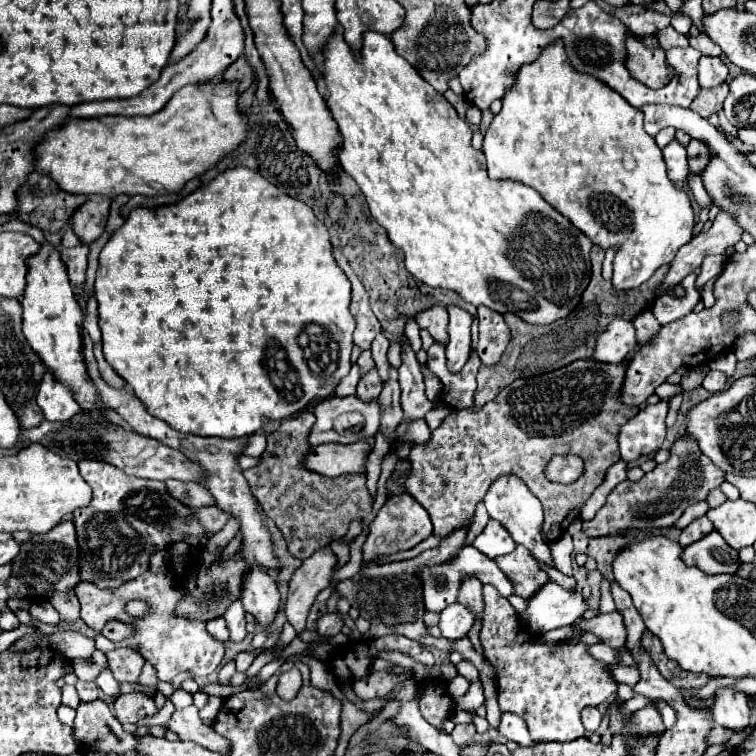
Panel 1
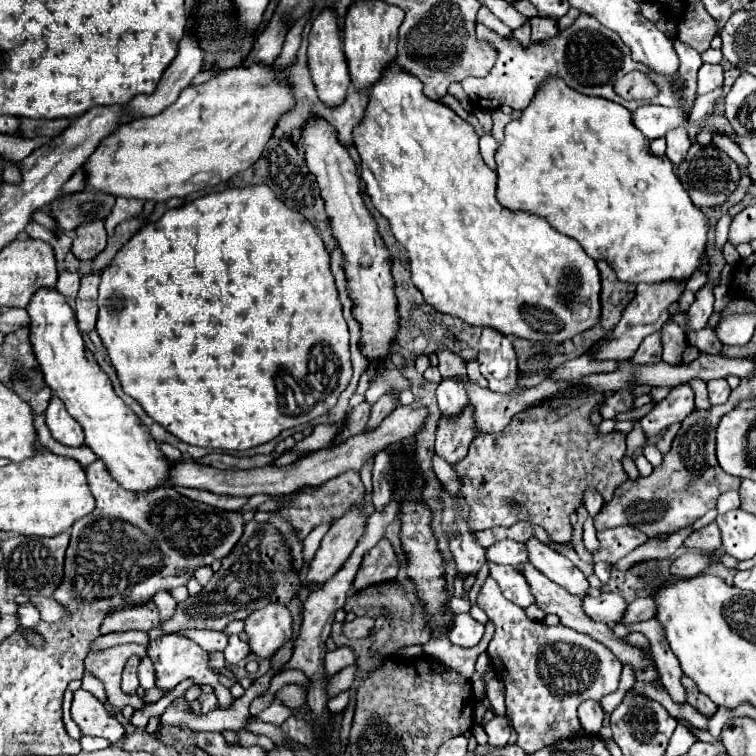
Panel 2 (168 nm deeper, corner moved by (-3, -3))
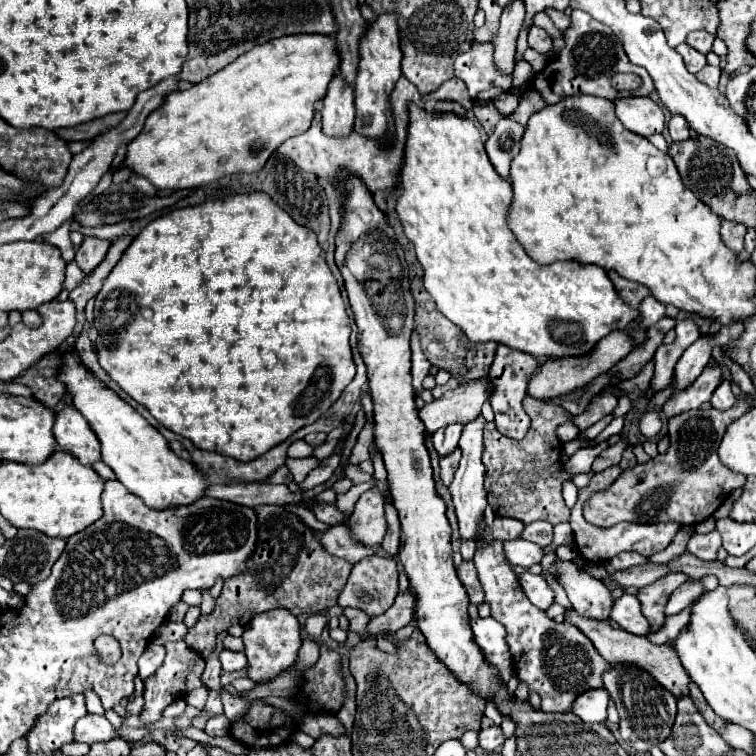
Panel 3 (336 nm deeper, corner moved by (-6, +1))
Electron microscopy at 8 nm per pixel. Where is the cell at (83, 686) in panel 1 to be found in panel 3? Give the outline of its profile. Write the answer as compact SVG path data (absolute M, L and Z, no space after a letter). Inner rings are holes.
M88 714L80 718L74 728L74 740L84 744L108 742L114 736L116 736L116 728L104 716L96 716L96 714Z

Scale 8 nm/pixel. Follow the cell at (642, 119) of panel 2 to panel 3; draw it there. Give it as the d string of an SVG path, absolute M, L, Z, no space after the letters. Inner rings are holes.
M648 96L638 98L618 98L614 100L616 116L634 134L650 136L664 130L664 112Z

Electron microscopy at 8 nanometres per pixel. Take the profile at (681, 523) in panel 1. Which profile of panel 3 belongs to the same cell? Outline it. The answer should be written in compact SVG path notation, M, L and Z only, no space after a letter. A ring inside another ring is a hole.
M622 552L622 554L618 554L616 558L608 560L604 566L606 566L608 574L614 574L614 572L618 572L618 570L626 570L626 568L630 568L630 566L638 566L638 564L646 564L646 562L648 562L648 560L646 560L644 556L640 556L640 554L636 554L636 552Z

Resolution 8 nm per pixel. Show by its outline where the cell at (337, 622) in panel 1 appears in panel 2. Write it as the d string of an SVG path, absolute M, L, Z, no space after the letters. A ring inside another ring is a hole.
M355 618L353 622L343 624L343 636L347 636L347 638L367 638L373 624L375 624L373 618Z

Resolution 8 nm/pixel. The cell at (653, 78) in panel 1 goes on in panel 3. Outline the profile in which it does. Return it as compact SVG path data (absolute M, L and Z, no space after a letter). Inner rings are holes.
M614 74L610 78L610 82L612 82L612 86L618 92L622 92L622 90L634 90L634 88L638 88L642 84L640 76L636 76L636 74Z

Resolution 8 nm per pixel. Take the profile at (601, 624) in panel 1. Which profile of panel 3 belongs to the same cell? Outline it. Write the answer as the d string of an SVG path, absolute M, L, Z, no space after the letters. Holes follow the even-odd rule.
M684 582L678 590L674 590L674 594L670 596L668 604L666 604L666 616L678 614L682 612L686 606L690 606L700 594L704 592L702 582Z

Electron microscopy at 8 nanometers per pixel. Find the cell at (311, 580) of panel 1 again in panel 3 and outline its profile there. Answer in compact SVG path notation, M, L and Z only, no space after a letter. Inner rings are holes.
M370 488L360 496L348 526L354 538L366 546L382 542L388 524L384 518L384 496L378 488Z

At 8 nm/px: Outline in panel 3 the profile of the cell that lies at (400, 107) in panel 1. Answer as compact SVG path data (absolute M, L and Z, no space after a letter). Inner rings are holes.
M412 104L400 182L402 194L396 210L424 268L424 288L434 298L438 310L452 320L470 342L504 344L536 356L536 360L586 356L594 350L598 340L616 330L626 330L632 336L634 348L646 342L646 330L634 326L640 312L620 300L608 274L600 266L582 266L578 262L540 266L526 256L506 220L512 200L510 182L494 172L472 120L456 114L428 114Z

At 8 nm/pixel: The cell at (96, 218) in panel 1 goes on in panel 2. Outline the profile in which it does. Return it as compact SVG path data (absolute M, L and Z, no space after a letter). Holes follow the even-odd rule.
M93 220L93 224L83 224L77 230L77 238L73 240L73 254L81 260L93 260L107 244L107 234L105 234L105 222L103 220Z

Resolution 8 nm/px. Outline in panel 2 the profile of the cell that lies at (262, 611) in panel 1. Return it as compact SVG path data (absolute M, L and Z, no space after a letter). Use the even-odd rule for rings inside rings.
M267 604L267 608L251 612L245 620L249 646L259 658L271 658L293 632L293 620L283 604Z

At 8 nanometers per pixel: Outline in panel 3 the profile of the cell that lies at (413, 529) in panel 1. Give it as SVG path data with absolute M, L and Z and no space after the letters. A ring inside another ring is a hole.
M370 556L354 564L350 578L344 586L344 590L338 596L338 606L340 608L358 608L364 610L368 616L380 616L390 608L394 598L398 596L398 570L396 562L390 558L382 556Z

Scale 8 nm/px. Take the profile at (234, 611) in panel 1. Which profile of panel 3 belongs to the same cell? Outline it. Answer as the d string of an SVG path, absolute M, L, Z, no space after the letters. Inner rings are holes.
M222 650L220 652L220 662L222 662L222 670L226 670L226 672L234 672L234 670L244 670L246 668L246 656L242 652Z

